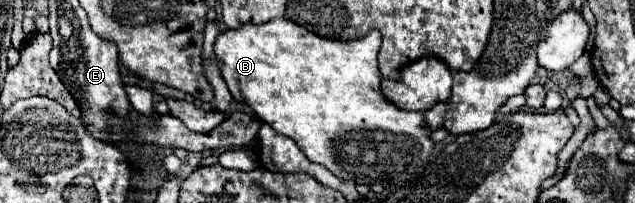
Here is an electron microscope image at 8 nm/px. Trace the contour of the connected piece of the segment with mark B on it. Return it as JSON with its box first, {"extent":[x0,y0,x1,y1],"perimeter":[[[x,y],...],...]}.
{"extent":[214,17,434,185],"perimeter":[[[286,17],[262,25],[226,29],[214,43],[214,55],[232,97],[238,103],[248,103],[252,113],[276,133],[294,139],[298,149],[302,149],[312,163],[318,163],[336,177],[348,181],[390,185],[406,181],[410,175],[418,173],[418,169],[426,165],[434,143],[430,141],[430,129],[422,125],[424,113],[402,111],[382,97],[378,51],[378,31],[370,31],[366,37],[354,41],[332,41],[318,37]]]}

